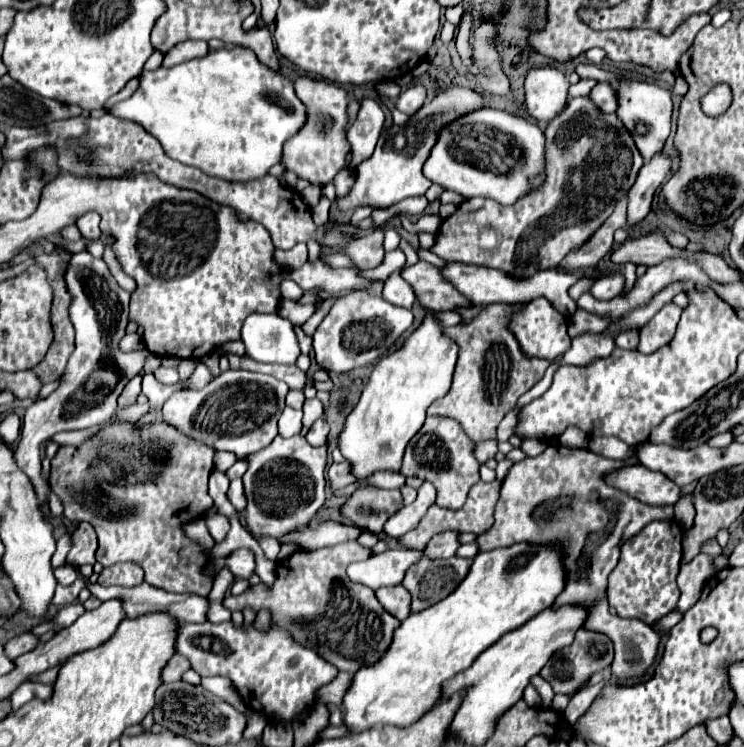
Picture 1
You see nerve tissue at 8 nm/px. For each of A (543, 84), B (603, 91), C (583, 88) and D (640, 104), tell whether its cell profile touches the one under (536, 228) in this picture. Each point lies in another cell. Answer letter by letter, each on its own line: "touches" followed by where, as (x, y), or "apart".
A: touches (557, 114)
B: touches (597, 107)
C: touches (576, 97)
D: touches (630, 136)

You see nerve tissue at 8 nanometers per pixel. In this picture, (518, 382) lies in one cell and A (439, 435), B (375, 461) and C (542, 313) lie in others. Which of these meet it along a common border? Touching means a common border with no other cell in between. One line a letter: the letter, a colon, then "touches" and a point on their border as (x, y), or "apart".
A: touches (454, 420)
B: touches (453, 370)
C: touches (518, 340)

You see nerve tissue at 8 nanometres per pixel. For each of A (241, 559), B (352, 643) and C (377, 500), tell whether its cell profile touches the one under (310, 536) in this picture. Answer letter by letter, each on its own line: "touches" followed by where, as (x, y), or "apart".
A: apart
B: touches (328, 546)
C: touches (357, 526)

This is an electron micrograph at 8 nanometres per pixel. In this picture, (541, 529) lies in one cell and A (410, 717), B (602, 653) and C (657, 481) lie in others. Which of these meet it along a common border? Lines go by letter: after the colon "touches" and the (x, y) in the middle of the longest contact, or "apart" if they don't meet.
A: touches (539, 545)
B: touches (606, 636)
C: touches (630, 495)

